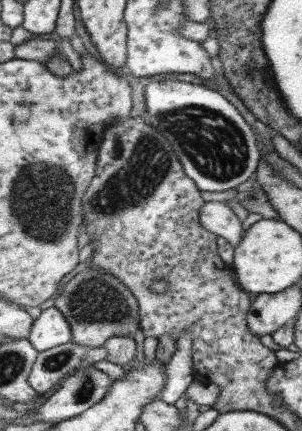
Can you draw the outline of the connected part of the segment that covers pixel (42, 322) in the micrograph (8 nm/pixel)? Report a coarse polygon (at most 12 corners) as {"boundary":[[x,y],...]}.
{"boundary":[[58,307],[42,310],[28,341],[39,352],[73,341],[72,326]]}

